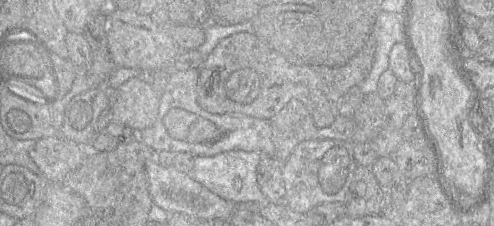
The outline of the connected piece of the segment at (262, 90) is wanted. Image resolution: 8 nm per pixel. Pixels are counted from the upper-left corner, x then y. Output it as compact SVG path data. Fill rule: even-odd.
M240 32L222 40L206 57L199 70L197 101L199 105L213 114L242 114L271 121L292 99L302 102L311 114L318 128L329 127L335 120L340 100L353 86L358 86L369 75L376 51L376 39L372 34L366 44L346 65L299 66L288 61L281 53L265 44L254 33Z

